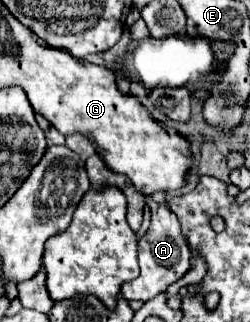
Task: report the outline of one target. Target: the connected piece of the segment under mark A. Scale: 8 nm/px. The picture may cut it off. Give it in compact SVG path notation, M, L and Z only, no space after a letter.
M151 202L151 214L153 214L151 226L139 238L137 260L139 260L139 266L141 266L141 274L139 274L139 278L123 284L121 294L123 294L125 300L141 300L141 302L151 300L153 296L165 292L167 286L177 282L191 266L189 264L191 250L189 250L185 236L181 234L181 226L179 226L177 216L167 208L167 204L155 204L155 202Z

